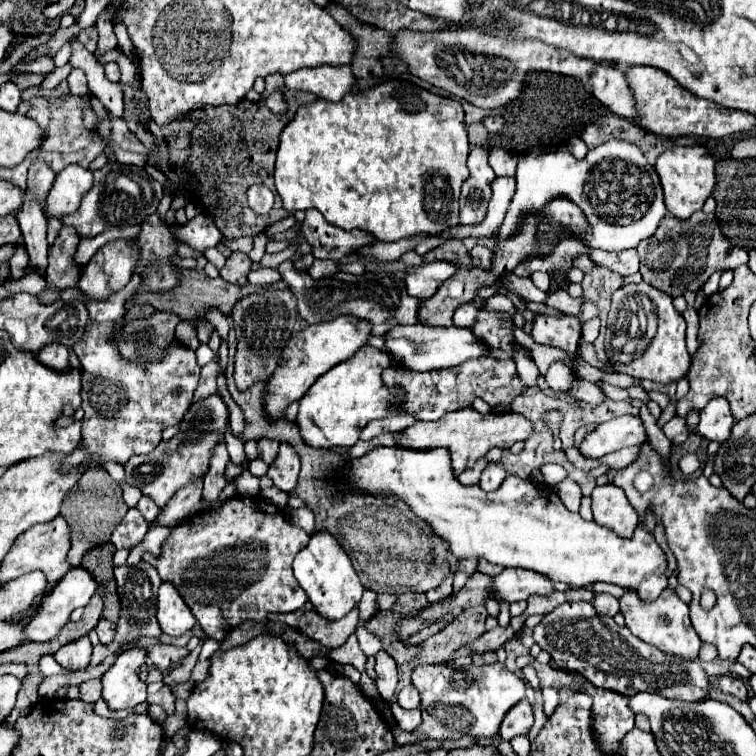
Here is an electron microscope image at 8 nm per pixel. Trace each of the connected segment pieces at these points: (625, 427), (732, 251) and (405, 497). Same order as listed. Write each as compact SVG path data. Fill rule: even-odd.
M622 415L598 425L580 445L580 451L586 457L602 457L606 453L624 449L624 447L638 447L648 439L644 421L640 415Z
M696 211L688 219L666 215L660 221L656 233L640 241L636 251L640 257L642 279L660 291L666 291L672 297L684 295L686 291L702 289L702 285L710 279L714 271L736 269L748 263L748 251L742 247L734 247L722 235L716 215L704 211Z
M374 447L358 459L350 459L346 467L338 469L332 477L332 487L340 491L360 491L370 495L386 495L404 501L416 517L424 519L430 529L448 543L450 551L458 559L478 557L502 567L522 567L536 573L554 577L556 581L568 583L572 587L584 587L596 581L614 583L620 587L636 589L644 601L654 601L668 585L666 581L666 555L654 541L652 533L646 533L642 525L634 531L632 539L622 539L610 529L596 525L594 521L584 521L578 513L564 507L556 491L550 487L536 485L532 479L522 479L518 475L508 475L496 491L484 491L480 485L462 485L452 471L448 449L400 449L400 447Z

